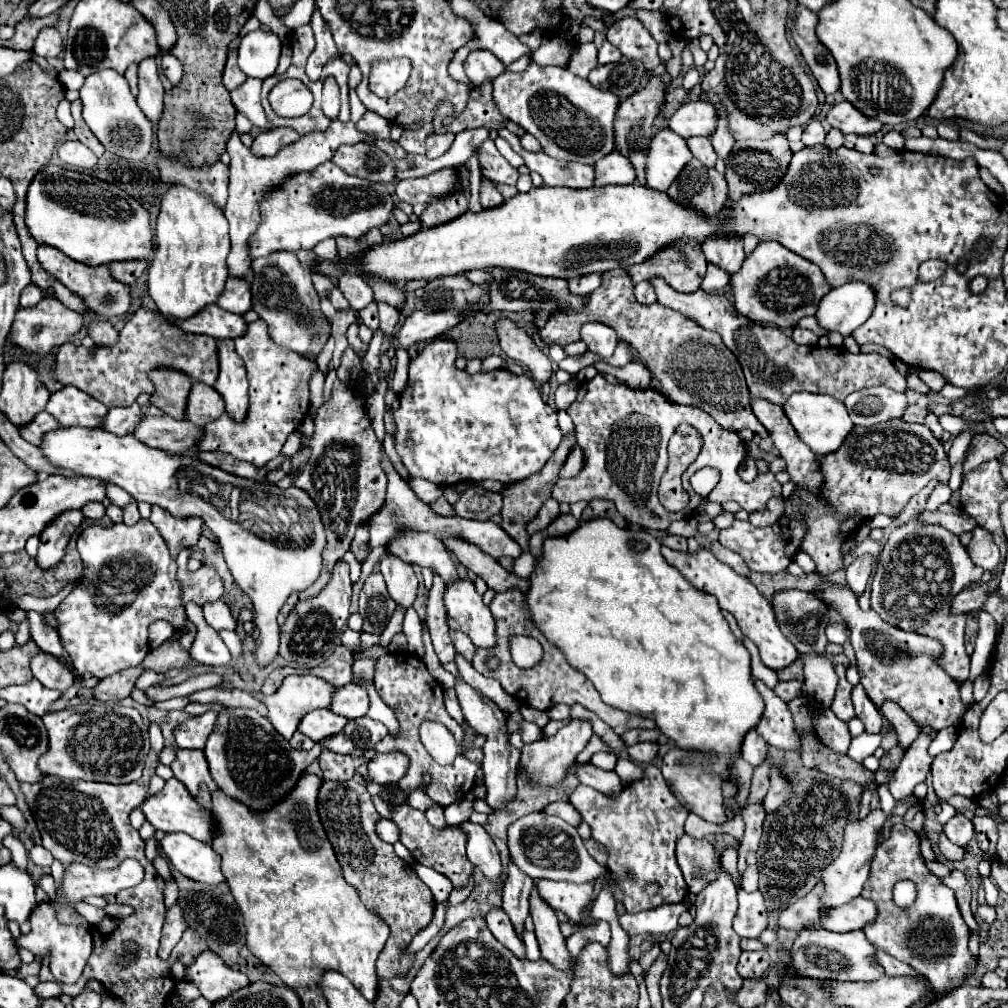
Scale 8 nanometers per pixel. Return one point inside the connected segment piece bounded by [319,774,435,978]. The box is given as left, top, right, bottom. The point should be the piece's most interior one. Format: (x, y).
(385, 884)

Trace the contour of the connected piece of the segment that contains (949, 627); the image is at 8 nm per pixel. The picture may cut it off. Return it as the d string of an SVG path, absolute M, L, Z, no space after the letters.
M913 518L909 524L895 528L879 556L873 578L871 608L889 624L907 632L917 632L941 642L943 652L935 664L951 674L959 684L969 678L969 656L965 652L967 614L951 612L951 598L967 584L981 580L983 568L973 564L957 536L941 526L921 524Z

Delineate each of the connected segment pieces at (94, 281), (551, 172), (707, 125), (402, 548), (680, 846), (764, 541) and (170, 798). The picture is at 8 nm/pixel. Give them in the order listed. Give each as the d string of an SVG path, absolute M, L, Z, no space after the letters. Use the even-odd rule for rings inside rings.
M41 244L41 246L37 248L37 260L39 260L39 264L41 264L49 274L53 274L53 276L55 276L61 284L65 284L71 292L83 296L83 298L85 298L85 304L87 304L93 312L97 312L101 318L119 316L119 314L125 314L125 312L129 310L129 304L131 304L129 288L127 288L125 284L119 284L117 280L113 280L105 266L79 264L79 262L71 260L69 256L65 256L63 252L59 252L57 248L47 246L47 244Z
M507 128L499 130L499 136L505 138L511 148L525 160L525 166L531 172L537 172L547 186L567 186L567 188L591 188L593 186L593 166L579 164L579 162L561 162L545 152L527 152L519 138Z
M687 102L669 118L669 128L683 138L711 136L715 126L715 110L707 102Z
M407 530L399 532L395 540L387 544L387 550L411 564L419 564L423 568L433 568L441 574L441 578L451 582L457 576L455 562L451 560L451 554L443 546L443 542L429 532L419 530Z
M683 834L677 840L677 864L685 876L689 892L697 894L705 884L715 880L715 866L719 866L719 860L715 860L715 850L709 840L697 840Z
M785 514L779 520L779 524L773 524L773 526L767 526L767 528L755 528L751 522L739 522L739 520L735 520L733 526L721 530L719 542L725 548L737 552L745 560L745 564L749 566L751 572L777 574L777 572L785 570L793 562L791 558L797 554L803 534L805 534L805 528L797 520L793 520L789 514Z
M171 778L165 782L165 788L161 792L157 792L155 796L149 796L143 800L141 810L145 814L145 818L151 822L151 826L155 830L161 832L185 832L189 836L193 836L195 840L203 840L209 842L211 840L211 812L199 808L197 800L187 792L187 788L183 788L183 784L177 778Z

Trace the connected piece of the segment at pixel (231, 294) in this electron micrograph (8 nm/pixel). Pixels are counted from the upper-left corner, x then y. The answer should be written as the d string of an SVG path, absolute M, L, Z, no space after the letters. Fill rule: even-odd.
M227 280L221 296L217 298L217 306L235 314L245 314L251 310L251 288L241 280Z

